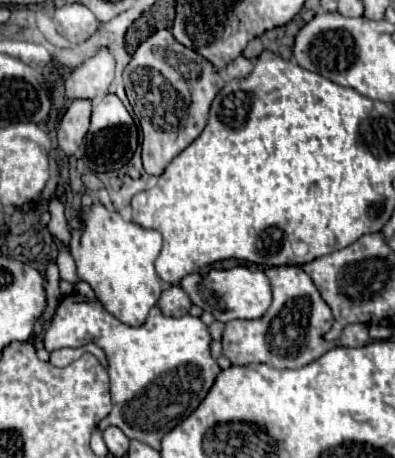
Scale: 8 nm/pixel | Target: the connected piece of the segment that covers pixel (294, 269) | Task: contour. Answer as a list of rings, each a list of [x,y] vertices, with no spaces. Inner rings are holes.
[[[281,265],[281,267],[269,267],[265,269],[269,281],[271,281],[271,291],[273,291],[273,301],[271,309],[255,321],[227,321],[225,331],[223,331],[223,355],[233,363],[233,365],[251,365],[251,363],[267,363],[277,369],[299,369],[309,365],[311,361],[319,359],[323,353],[327,353],[333,347],[363,347],[369,343],[369,327],[363,323],[353,323],[345,325],[341,337],[337,341],[325,341],[323,335],[331,329],[333,325],[333,313],[329,305],[321,299],[321,293],[315,289],[311,277],[303,271],[301,265]]]

